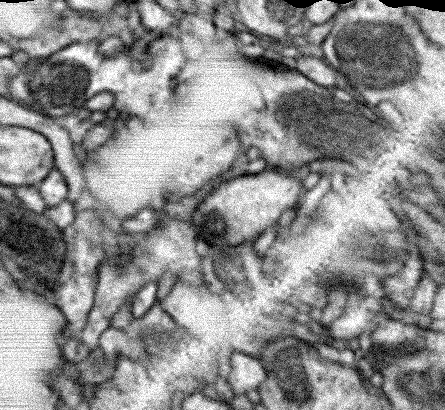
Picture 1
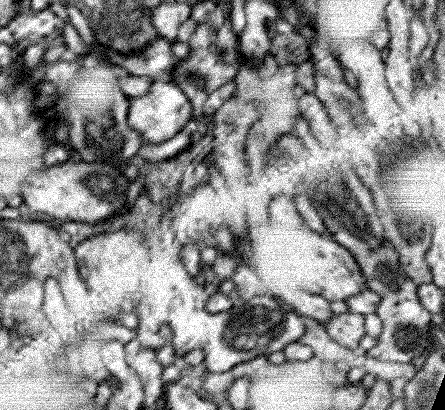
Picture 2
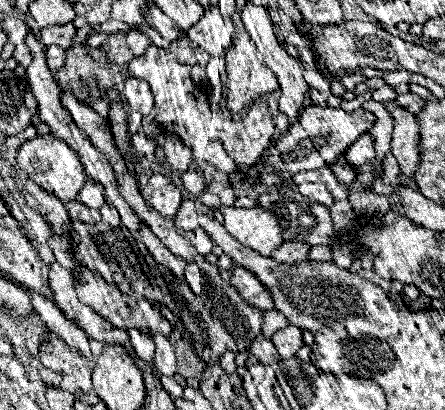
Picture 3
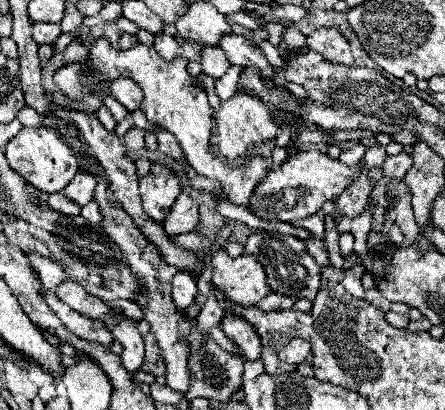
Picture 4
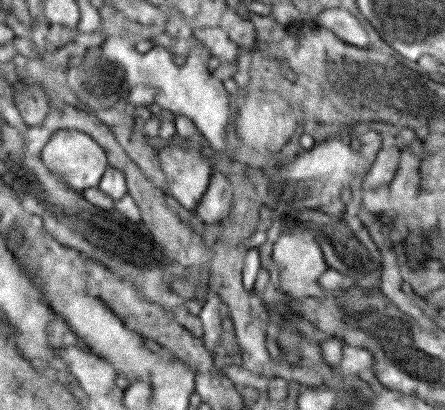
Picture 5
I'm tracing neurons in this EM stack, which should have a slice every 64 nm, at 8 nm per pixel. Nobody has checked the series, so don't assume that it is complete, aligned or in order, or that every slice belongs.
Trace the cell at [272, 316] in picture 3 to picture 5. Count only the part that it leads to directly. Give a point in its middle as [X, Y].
[332, 350]

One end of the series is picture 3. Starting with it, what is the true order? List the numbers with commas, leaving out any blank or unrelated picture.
3, 4, 5, 2, 1

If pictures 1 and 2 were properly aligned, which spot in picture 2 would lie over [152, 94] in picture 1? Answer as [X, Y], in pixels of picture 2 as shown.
[171, 298]

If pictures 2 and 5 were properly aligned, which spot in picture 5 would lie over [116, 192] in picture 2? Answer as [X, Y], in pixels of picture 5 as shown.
[276, 193]

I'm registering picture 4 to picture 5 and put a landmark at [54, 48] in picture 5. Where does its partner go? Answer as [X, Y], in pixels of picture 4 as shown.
[34, 47]

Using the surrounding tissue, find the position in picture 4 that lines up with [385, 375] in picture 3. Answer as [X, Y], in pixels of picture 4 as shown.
[374, 386]

